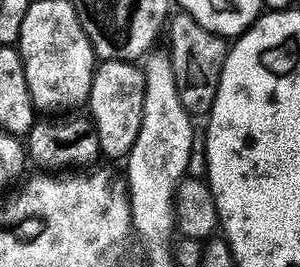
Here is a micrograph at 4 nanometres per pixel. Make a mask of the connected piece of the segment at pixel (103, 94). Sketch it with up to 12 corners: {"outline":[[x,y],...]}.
{"outline":[[96,65],[87,109],[100,155],[128,157],[139,134],[145,75]]}

